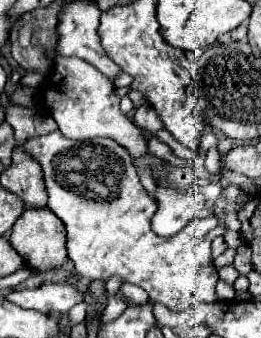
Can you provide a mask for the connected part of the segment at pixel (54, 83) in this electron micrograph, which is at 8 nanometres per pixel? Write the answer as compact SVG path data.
M57 56L55 70L53 70L51 78L43 84L41 92L43 92L43 100L45 100L47 108L51 110L51 116L55 118L61 134L65 134L67 138L73 138L73 140L85 138L87 140L87 138L95 138L95 136L105 136L105 138L113 138L115 142L125 146L133 158L147 154L147 146L145 146L147 138L131 120L127 120L125 114L121 114L119 98L113 90L113 82L109 78L105 78L95 66L89 66L87 62L83 62L79 58Z

